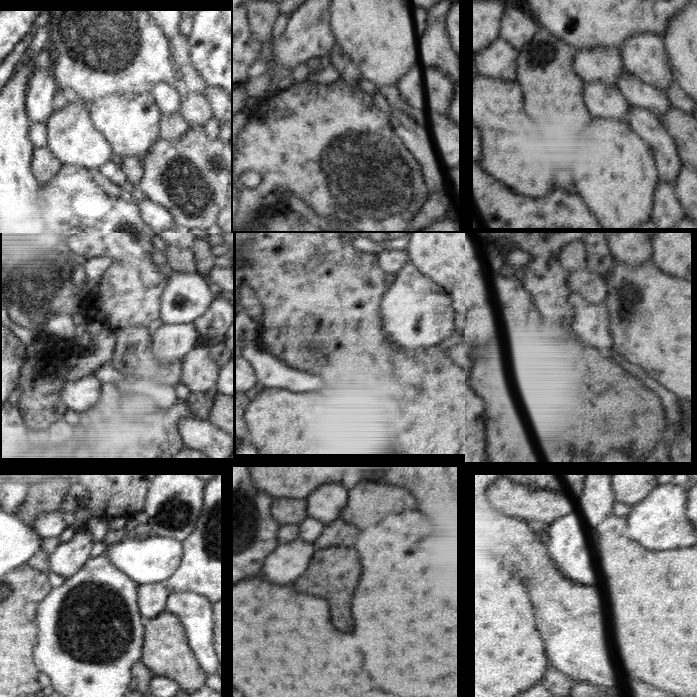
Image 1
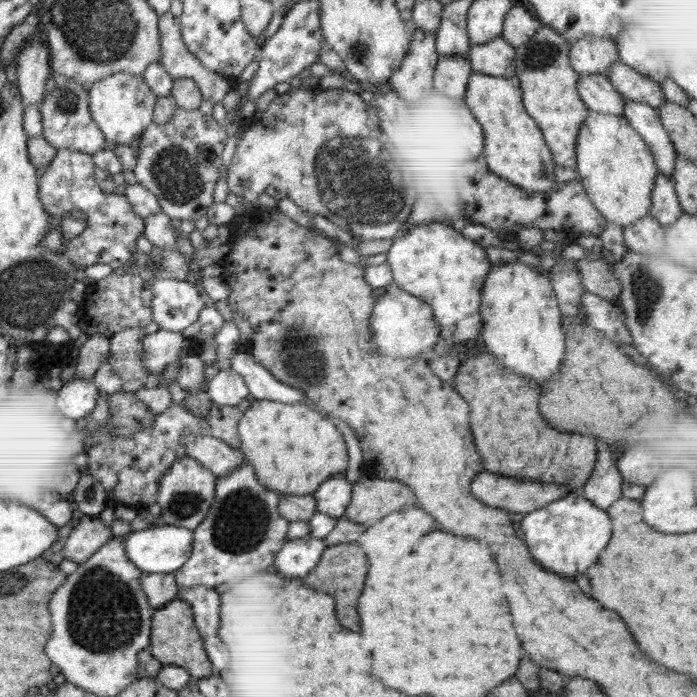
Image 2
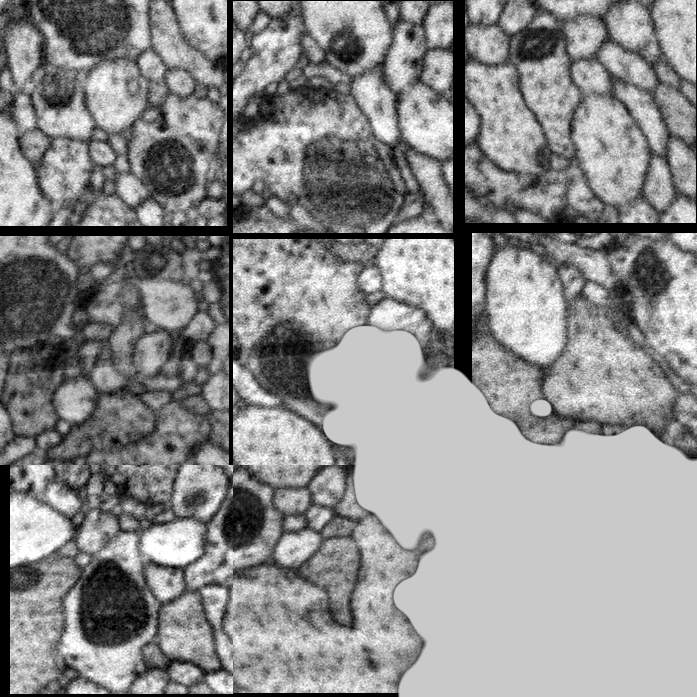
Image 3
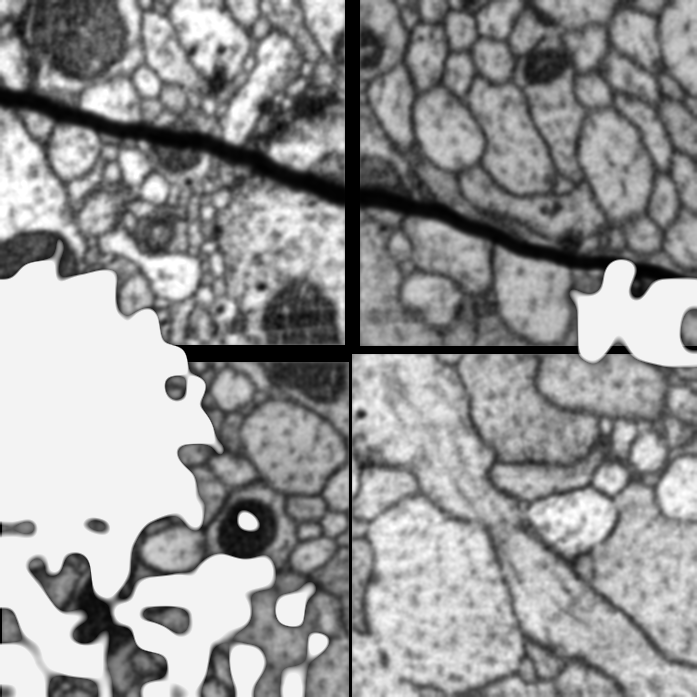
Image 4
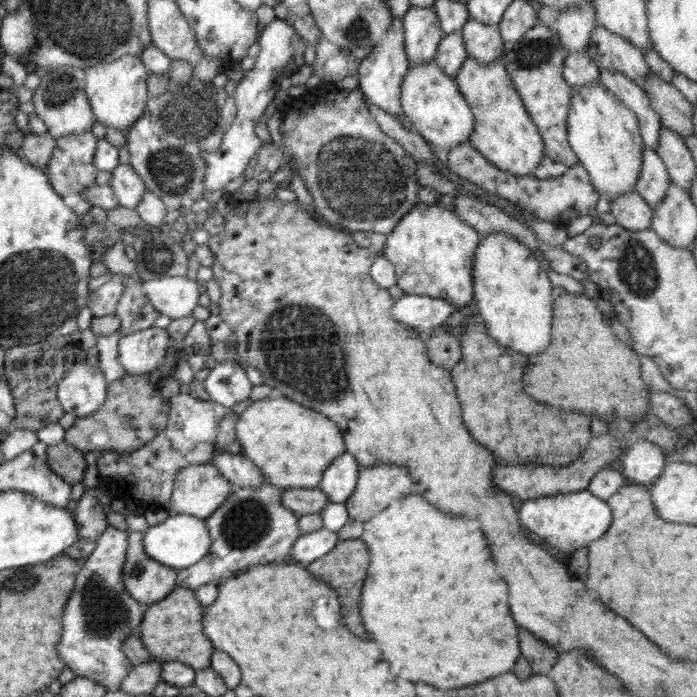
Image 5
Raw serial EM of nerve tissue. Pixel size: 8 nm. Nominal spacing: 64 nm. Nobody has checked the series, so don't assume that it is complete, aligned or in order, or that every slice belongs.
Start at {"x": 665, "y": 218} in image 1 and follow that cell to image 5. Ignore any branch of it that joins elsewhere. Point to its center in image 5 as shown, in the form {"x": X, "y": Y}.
{"x": 654, "y": 182}

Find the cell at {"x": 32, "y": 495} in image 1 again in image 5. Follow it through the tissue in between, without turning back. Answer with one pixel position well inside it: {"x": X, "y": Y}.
{"x": 71, "y": 464}

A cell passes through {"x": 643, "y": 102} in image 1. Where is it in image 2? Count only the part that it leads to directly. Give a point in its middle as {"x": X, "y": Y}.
{"x": 634, "y": 86}

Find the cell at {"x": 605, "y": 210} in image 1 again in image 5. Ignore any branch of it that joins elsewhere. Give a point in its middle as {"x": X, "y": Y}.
{"x": 605, "y": 134}

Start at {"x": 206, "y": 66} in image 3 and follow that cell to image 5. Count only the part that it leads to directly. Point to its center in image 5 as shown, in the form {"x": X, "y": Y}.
{"x": 169, "y": 31}

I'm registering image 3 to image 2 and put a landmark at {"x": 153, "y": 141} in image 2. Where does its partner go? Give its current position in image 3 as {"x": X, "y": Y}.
{"x": 148, "y": 134}

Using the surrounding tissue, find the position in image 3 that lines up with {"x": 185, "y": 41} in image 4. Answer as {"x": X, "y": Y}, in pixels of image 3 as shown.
{"x": 188, "y": 22}

